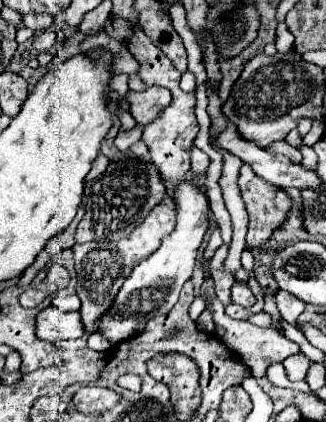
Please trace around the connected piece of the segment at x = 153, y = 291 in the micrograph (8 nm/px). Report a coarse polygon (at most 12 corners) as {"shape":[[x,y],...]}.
{"shape":[[195,181],[173,189],[175,231],[131,271],[101,319],[109,343],[169,313],[209,227]]}

